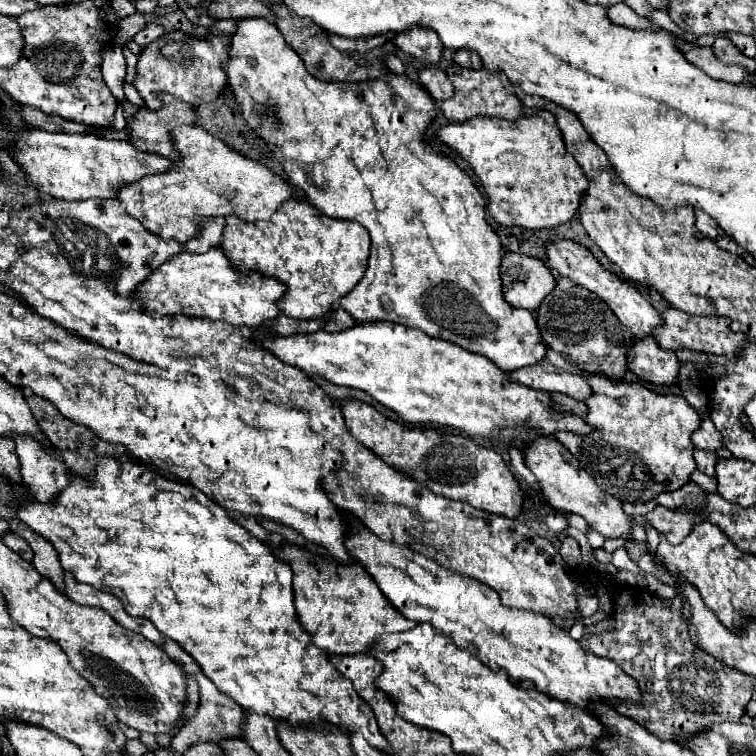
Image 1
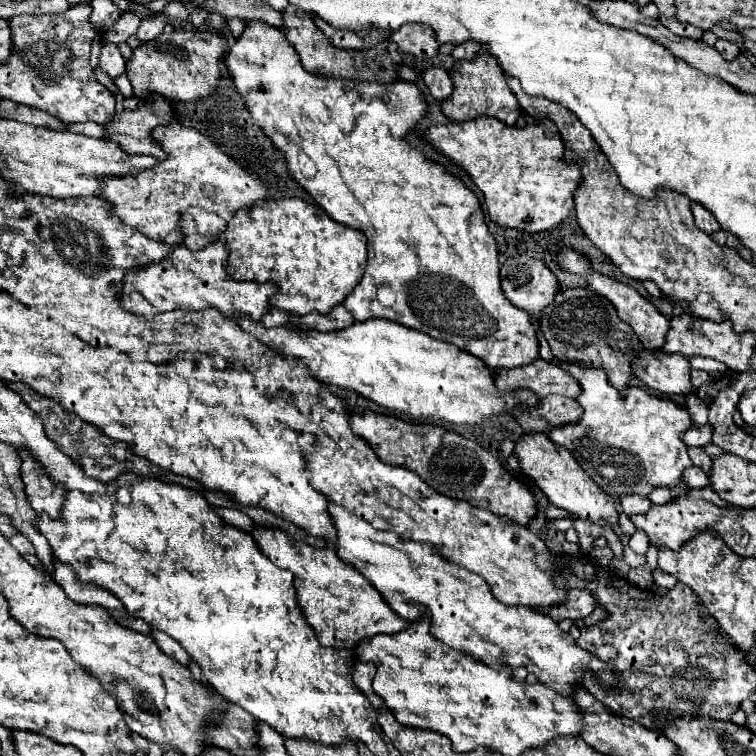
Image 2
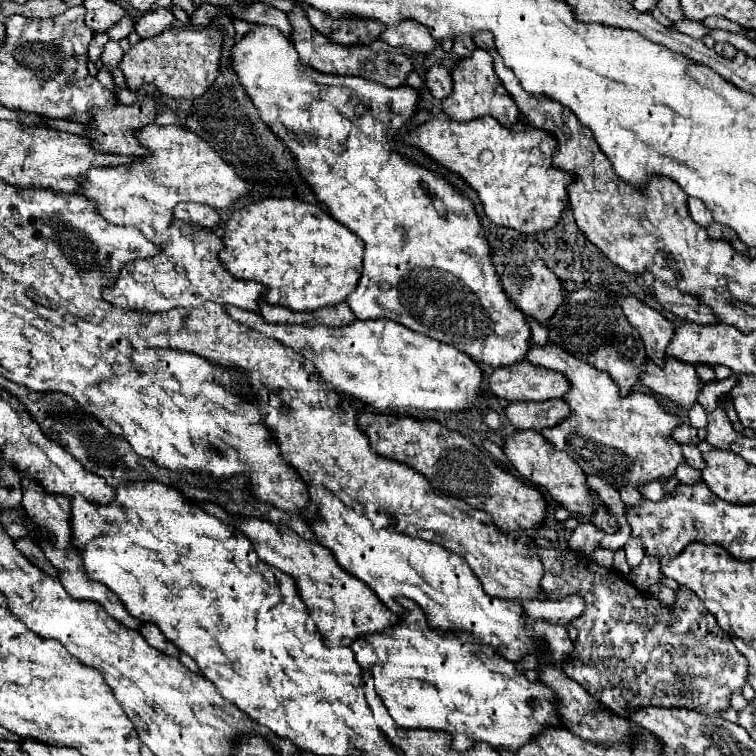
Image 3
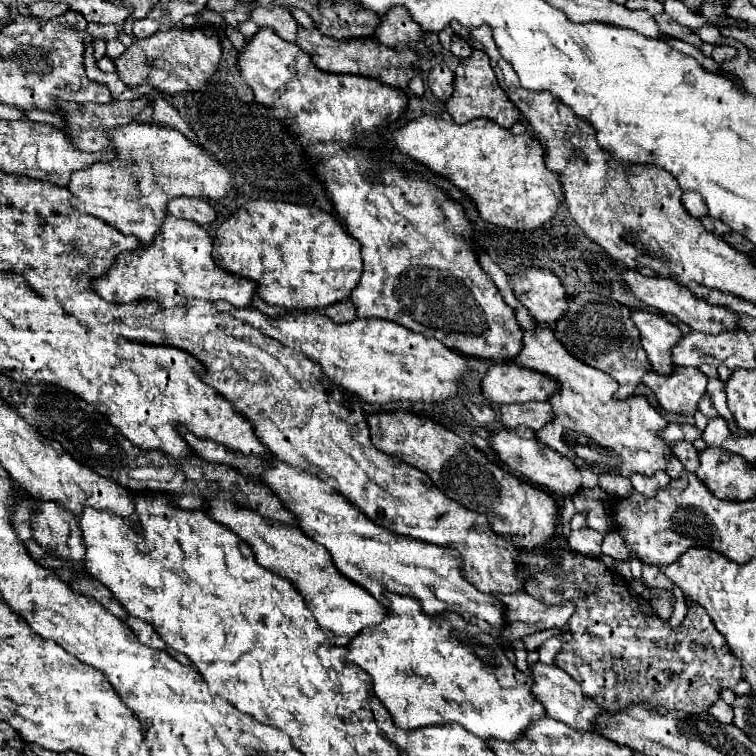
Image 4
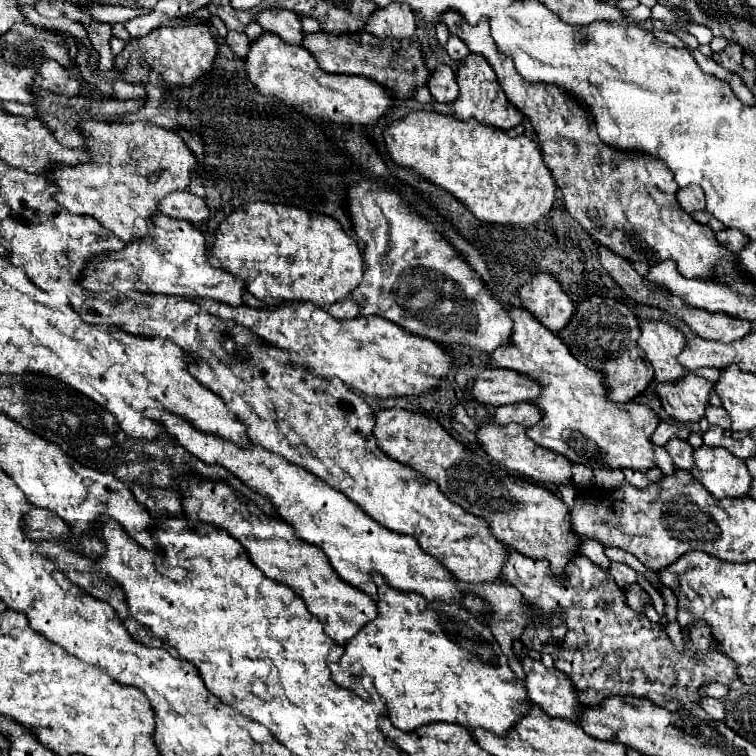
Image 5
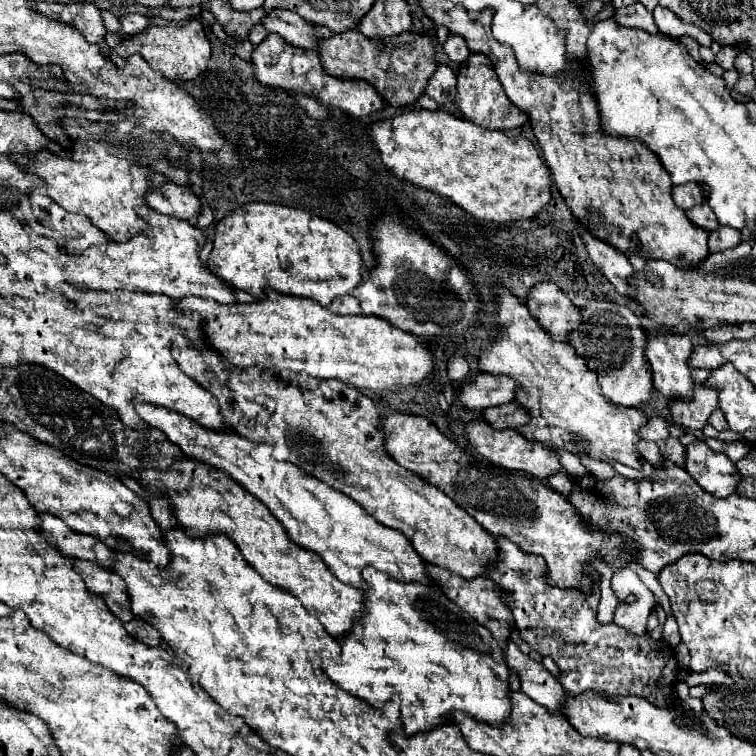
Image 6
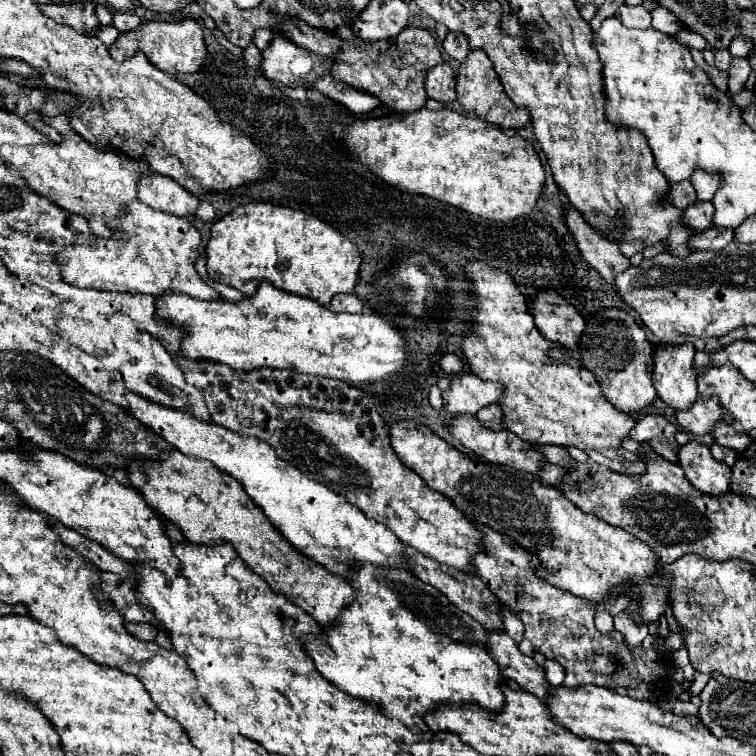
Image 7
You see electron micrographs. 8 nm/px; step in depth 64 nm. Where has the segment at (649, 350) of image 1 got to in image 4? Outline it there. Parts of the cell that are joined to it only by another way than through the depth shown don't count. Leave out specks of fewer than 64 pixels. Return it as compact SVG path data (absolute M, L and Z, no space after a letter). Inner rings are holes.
M680 368L672 376L656 376L648 372L644 384L654 392L658 402L666 412L694 416L698 412L698 402L706 392L706 376L698 368Z

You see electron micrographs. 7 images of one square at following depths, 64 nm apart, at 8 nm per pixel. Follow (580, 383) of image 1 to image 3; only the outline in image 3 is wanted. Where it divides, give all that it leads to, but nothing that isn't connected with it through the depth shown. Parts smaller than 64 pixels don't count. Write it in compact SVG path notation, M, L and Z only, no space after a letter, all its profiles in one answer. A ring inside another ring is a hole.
M524 362L494 368L488 378L488 386L492 396L506 402L540 402L562 398L562 392L568 392L568 380L564 380L560 372L548 372L546 368L536 368Z

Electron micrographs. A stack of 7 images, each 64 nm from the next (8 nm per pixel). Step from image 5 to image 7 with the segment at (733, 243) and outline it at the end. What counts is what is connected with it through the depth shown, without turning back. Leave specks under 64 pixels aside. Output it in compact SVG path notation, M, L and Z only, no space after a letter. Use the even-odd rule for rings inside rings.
M712 226L704 232L696 232L688 240L690 250L720 250L734 240L734 230Z

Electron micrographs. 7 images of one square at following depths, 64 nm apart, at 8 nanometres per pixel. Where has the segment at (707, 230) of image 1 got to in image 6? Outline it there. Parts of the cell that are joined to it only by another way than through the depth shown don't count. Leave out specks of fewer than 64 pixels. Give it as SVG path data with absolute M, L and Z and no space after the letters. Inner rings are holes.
M696 182L674 186L672 196L676 196L676 206L680 206L682 210L688 210L688 208L704 202L704 196L702 196L700 186Z

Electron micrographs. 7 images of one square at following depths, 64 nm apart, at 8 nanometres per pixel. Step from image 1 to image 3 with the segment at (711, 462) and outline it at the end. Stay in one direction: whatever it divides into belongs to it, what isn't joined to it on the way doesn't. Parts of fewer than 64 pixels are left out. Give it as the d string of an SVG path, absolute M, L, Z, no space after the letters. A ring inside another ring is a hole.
M684 444L684 446L682 446L682 456L684 456L686 464L690 464L692 468L704 470L704 460L702 460L702 454L700 454L700 450L698 450L696 446Z

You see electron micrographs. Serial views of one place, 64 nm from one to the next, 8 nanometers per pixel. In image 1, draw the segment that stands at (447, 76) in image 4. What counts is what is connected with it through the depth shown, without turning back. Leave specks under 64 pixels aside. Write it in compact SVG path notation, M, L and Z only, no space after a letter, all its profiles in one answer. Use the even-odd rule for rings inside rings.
M426 68L426 70L422 70L420 72L420 82L430 92L430 96L434 100L438 100L438 102L452 98L452 94L454 94L452 82L448 80L446 72L440 70L440 68Z

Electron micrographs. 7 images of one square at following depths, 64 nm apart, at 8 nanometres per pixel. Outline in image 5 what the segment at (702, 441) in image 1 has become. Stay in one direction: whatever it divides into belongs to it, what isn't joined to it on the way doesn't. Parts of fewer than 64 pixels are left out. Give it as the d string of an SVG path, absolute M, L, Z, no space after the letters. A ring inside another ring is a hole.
M658 422L658 426L656 426L656 430L652 432L650 440L652 440L652 444L664 446L670 438L678 436L678 430L680 430L680 428L674 426L674 424L670 424L670 422Z

